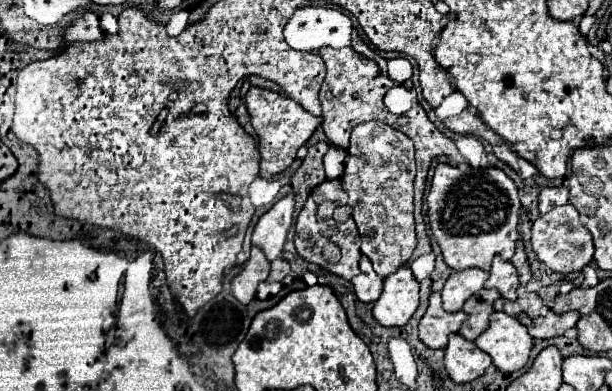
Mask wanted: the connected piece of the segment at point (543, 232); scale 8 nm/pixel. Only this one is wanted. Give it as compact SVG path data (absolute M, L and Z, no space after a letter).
M561 205L561 207L553 207L549 213L541 215L531 229L531 245L533 251L537 253L537 259L551 271L557 273L575 273L581 271L591 259L593 259L593 241L591 241L591 233L587 231L587 227L583 227L583 223L579 221L579 213L575 211L575 207Z

